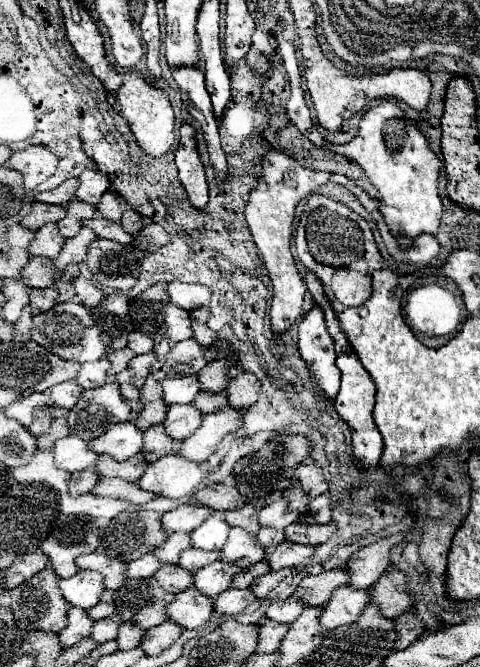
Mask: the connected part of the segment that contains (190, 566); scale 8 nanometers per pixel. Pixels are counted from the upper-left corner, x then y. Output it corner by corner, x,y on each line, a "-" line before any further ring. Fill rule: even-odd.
190,548
190,550
186,550
186,552
180,554
180,562
178,562
178,566
182,566
182,568
194,572
194,570
206,566
206,564
216,562
216,560
220,560
218,552
206,552
206,550

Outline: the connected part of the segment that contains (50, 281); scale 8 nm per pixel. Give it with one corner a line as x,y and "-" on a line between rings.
44,256
30,258
28,266
22,272
22,280
26,280
26,284
30,284
32,288
50,288
56,284
56,280
60,276
62,276
62,272
54,268
54,262
44,260

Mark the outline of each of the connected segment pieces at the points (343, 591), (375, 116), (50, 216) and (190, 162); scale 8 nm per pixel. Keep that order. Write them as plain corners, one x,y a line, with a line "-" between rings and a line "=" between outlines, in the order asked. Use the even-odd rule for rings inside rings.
342,586
334,590
332,598
326,602
326,610
322,612
322,626
324,628
338,628
342,624
352,624
370,604
368,590
358,590
352,586
=
380,102
372,106
362,116
356,138
346,144
328,144
328,148
356,160
364,168
364,174
378,190
380,210
400,246
410,246
414,236
422,232
438,232
444,210
442,198
438,194
442,162
428,146
428,136
414,120
406,116
398,104
=
34,202
32,212
20,224
30,228
30,230
38,230
38,228
42,228
48,222
60,222
64,216
66,216
66,208
62,208
62,206
=
182,124
182,132
192,132
186,142
180,142
176,148
176,166
180,172
180,182
188,192
190,202
196,208
204,208
208,204
208,182
204,174
204,164
198,154
198,142
194,138
194,128
190,124

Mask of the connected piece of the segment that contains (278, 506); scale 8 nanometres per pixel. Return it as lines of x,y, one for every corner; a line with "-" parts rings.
284,498
262,508
258,512
258,522
262,524
262,530
258,532
258,544
262,544
264,548
274,548
282,544
286,540
284,536
286,526
296,520
298,520
298,512
290,510

